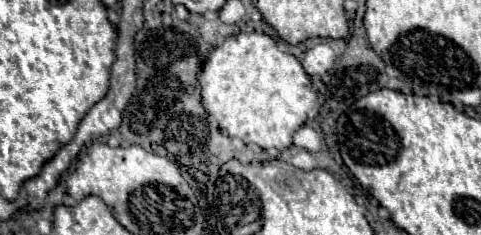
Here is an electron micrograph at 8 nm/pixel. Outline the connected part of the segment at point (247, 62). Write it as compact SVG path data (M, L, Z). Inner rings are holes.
M240 33L228 37L222 45L214 47L202 67L198 77L202 85L202 103L206 111L216 117L220 129L226 129L230 137L240 137L246 145L254 143L262 149L288 149L292 145L292 135L308 119L316 115L318 95L312 89L312 81L300 61L282 50L283 41L277 41L260 33Z

